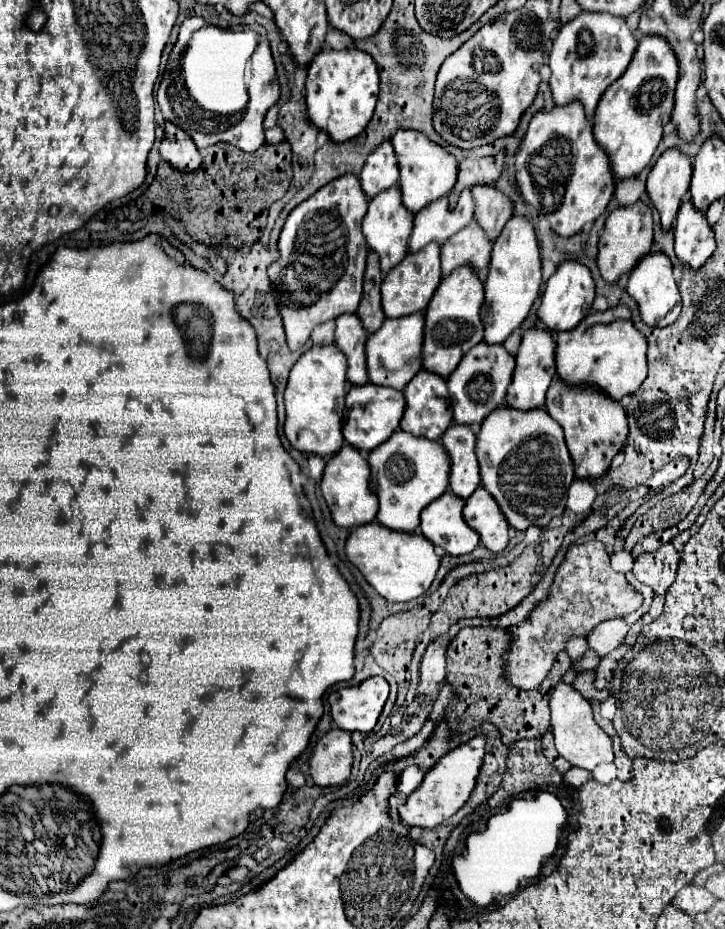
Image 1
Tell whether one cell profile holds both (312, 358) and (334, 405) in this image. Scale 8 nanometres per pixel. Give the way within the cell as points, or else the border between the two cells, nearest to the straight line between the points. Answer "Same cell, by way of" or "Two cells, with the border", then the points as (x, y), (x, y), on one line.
Same cell, by way of (308, 367)

